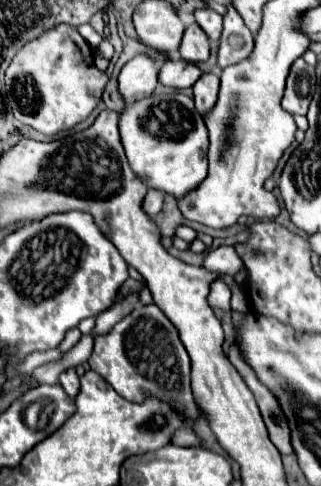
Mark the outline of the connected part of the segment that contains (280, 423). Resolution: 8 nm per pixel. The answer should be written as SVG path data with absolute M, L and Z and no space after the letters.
M230 346L230 362L240 372L246 386L252 390L252 394L256 398L256 404L260 408L260 414L264 418L264 424L268 428L272 444L278 448L280 454L292 454L294 450L292 450L292 444L290 444L288 420L284 418L284 414L282 414L276 398L272 396L272 392L264 384L258 382L252 368L242 360L242 354L240 354L240 350L236 346Z

